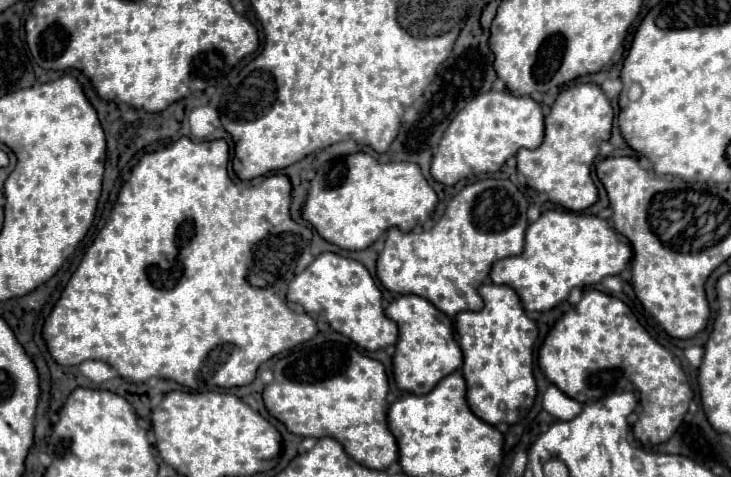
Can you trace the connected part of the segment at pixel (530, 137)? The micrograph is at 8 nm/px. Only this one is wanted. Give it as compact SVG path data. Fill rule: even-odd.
M508 90L486 92L472 98L446 128L438 154L432 158L430 174L436 182L454 186L470 174L498 172L520 148L534 150L544 140L544 116L540 104L530 96L512 96Z

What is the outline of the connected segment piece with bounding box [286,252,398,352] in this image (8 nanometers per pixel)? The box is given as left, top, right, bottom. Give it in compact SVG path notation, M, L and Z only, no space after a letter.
M332 252L320 254L304 272L300 272L286 292L288 302L300 304L308 314L324 314L330 326L358 344L362 350L374 352L396 344L396 322L388 320L382 310L382 294L370 272L356 260L342 258Z

